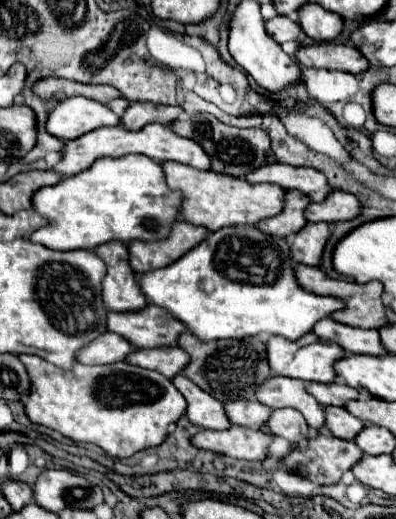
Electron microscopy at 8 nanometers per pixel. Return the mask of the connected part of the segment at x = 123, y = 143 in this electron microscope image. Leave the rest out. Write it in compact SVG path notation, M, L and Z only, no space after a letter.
M149 123L147 127L139 129L139 131L127 131L123 127L99 127L95 131L89 131L77 139L65 141L65 149L61 153L61 161L53 167L55 173L71 177L77 175L79 171L87 169L95 159L99 157L123 157L129 153L141 153L151 157L157 163L163 161L179 161L185 165L191 165L195 169L209 169L209 159L207 153L193 141L187 137L179 137L175 135L169 127L159 125L159 123Z

